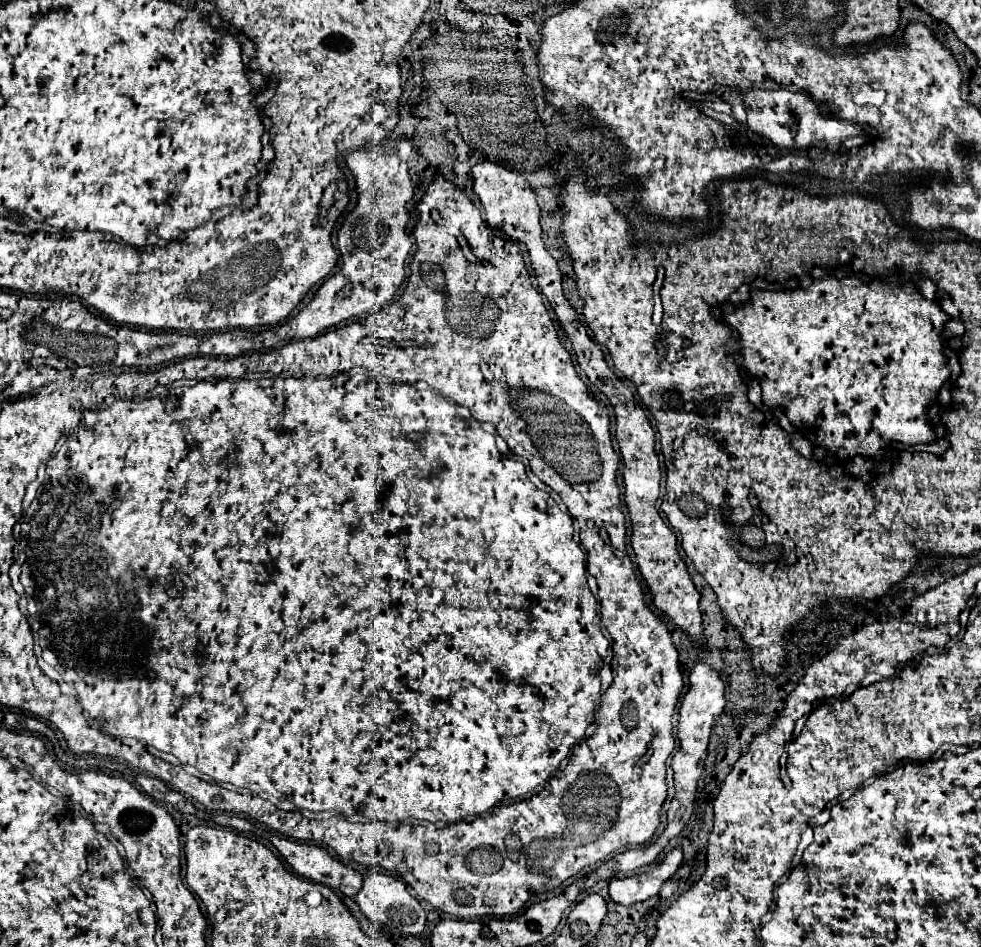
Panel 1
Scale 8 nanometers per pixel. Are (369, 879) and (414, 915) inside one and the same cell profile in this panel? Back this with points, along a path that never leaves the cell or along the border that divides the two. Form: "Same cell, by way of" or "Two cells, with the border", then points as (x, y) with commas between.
Same cell, by way of (409, 904)

